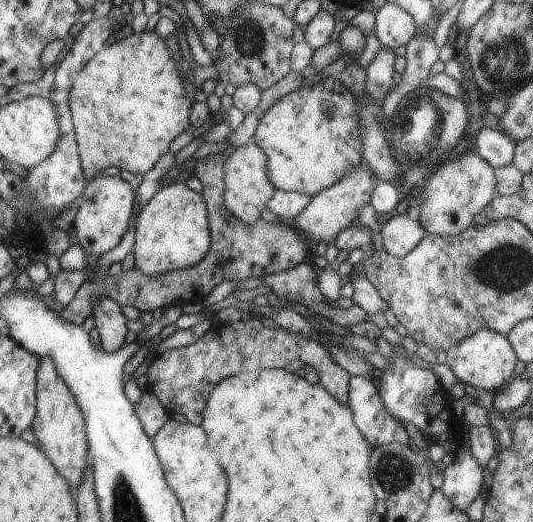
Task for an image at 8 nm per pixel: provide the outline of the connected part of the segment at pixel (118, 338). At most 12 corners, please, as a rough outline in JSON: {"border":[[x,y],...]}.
{"border":[[103,298],[91,317],[101,350],[124,347],[128,320],[123,308]]}

